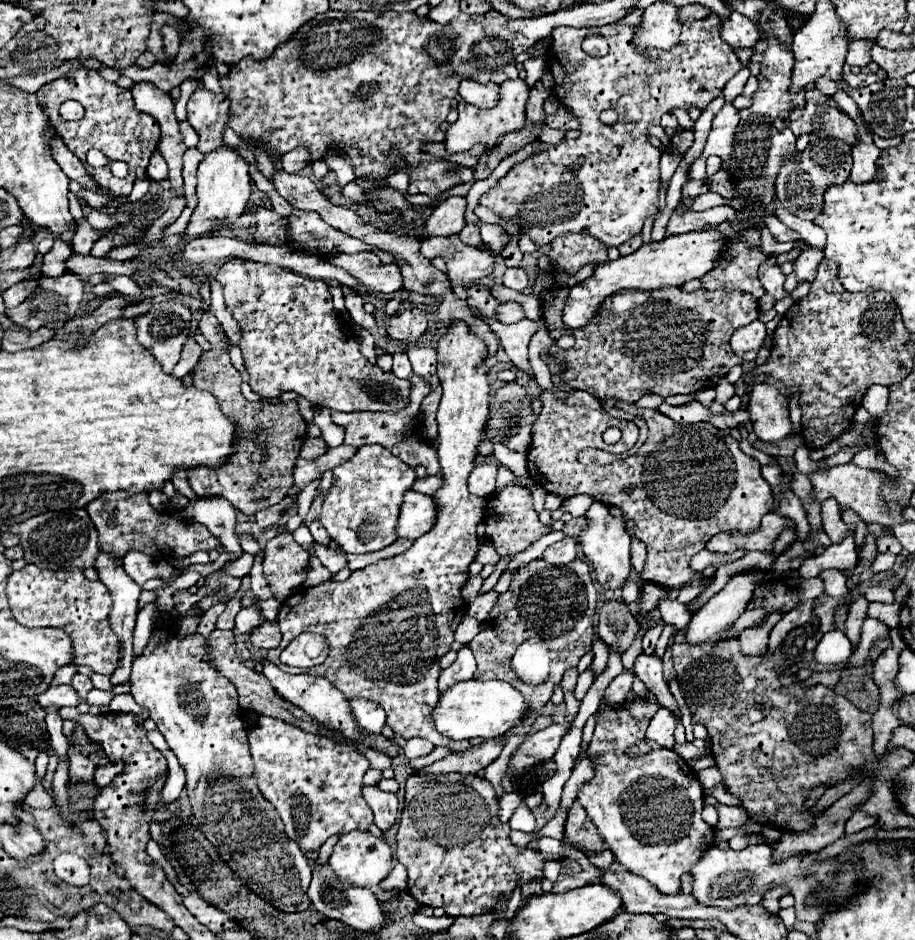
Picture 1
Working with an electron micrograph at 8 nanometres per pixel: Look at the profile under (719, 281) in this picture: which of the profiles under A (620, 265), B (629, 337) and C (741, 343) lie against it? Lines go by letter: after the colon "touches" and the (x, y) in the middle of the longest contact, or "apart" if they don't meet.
A: touches (727, 238)
B: touches (731, 290)
C: apart

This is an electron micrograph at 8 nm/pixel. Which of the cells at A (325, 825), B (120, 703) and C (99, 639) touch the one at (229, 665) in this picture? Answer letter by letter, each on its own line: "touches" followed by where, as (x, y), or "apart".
A: touches (291, 724)
B: apart
C: apart

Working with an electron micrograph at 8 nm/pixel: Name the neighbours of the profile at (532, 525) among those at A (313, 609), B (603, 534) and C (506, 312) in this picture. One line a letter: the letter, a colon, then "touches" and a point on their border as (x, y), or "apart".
A: touches (485, 509)
B: apart
C: apart

